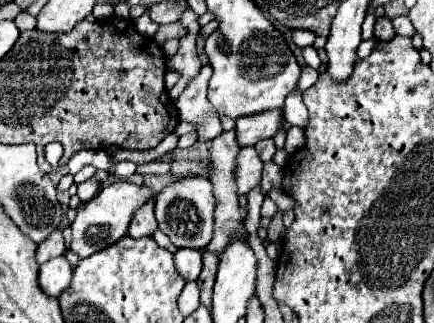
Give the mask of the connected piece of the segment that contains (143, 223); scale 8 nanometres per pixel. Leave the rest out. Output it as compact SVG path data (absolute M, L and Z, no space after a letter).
M145 203L143 207L139 207L139 211L135 211L135 219L131 219L131 227L127 235L137 239L137 237L151 235L155 229L157 229L157 221L153 215L153 203Z

